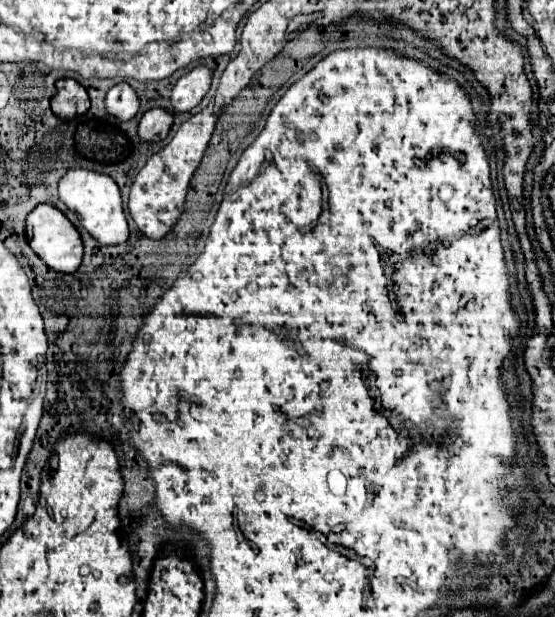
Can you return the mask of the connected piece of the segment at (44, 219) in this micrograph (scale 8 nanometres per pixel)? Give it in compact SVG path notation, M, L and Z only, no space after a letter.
M39 204L29 216L27 216L27 242L31 246L31 250L55 272L61 274L73 274L79 264L81 264L81 256L83 256L83 244L81 244L81 236L77 232L77 228L67 220L67 216L63 212L59 212L57 208L49 206L49 204Z

